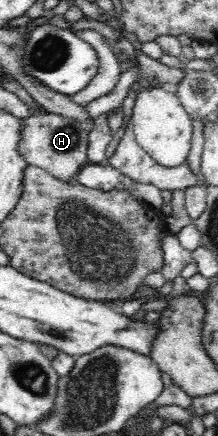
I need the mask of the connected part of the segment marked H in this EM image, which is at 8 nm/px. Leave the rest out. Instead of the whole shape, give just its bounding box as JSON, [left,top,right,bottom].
[20,111,91,182]

